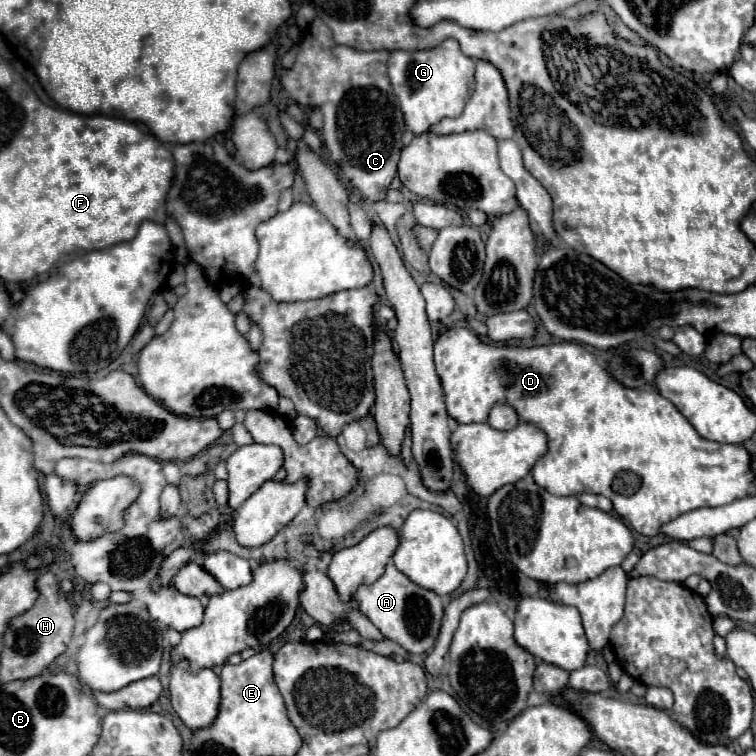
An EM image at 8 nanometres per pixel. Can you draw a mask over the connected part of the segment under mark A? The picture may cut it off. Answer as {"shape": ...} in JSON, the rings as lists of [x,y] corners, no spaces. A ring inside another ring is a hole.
{"shape":[[[393,563],[385,567],[385,573],[371,585],[359,585],[355,591],[355,599],[359,601],[361,611],[369,617],[369,621],[391,641],[399,643],[409,653],[425,653],[437,641],[441,617],[443,617],[443,601],[437,593],[415,585],[409,577],[405,577]],[[415,593],[415,621],[407,621],[407,599]]]}

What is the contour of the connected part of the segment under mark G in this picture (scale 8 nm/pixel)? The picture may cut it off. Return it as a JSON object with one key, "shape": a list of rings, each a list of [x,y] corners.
{"shape":[[[447,39],[441,45],[437,45],[433,49],[423,49],[423,51],[393,51],[387,65],[389,65],[389,79],[395,89],[395,97],[399,99],[399,107],[403,111],[405,129],[411,131],[413,135],[425,133],[431,125],[439,123],[443,117],[459,117],[463,113],[463,107],[465,107],[471,87],[473,87],[475,59],[461,53],[459,41]]]}

